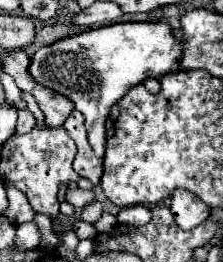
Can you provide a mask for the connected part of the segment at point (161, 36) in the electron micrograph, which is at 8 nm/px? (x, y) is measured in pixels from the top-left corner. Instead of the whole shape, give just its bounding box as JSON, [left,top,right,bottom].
[29,22,181,158]

